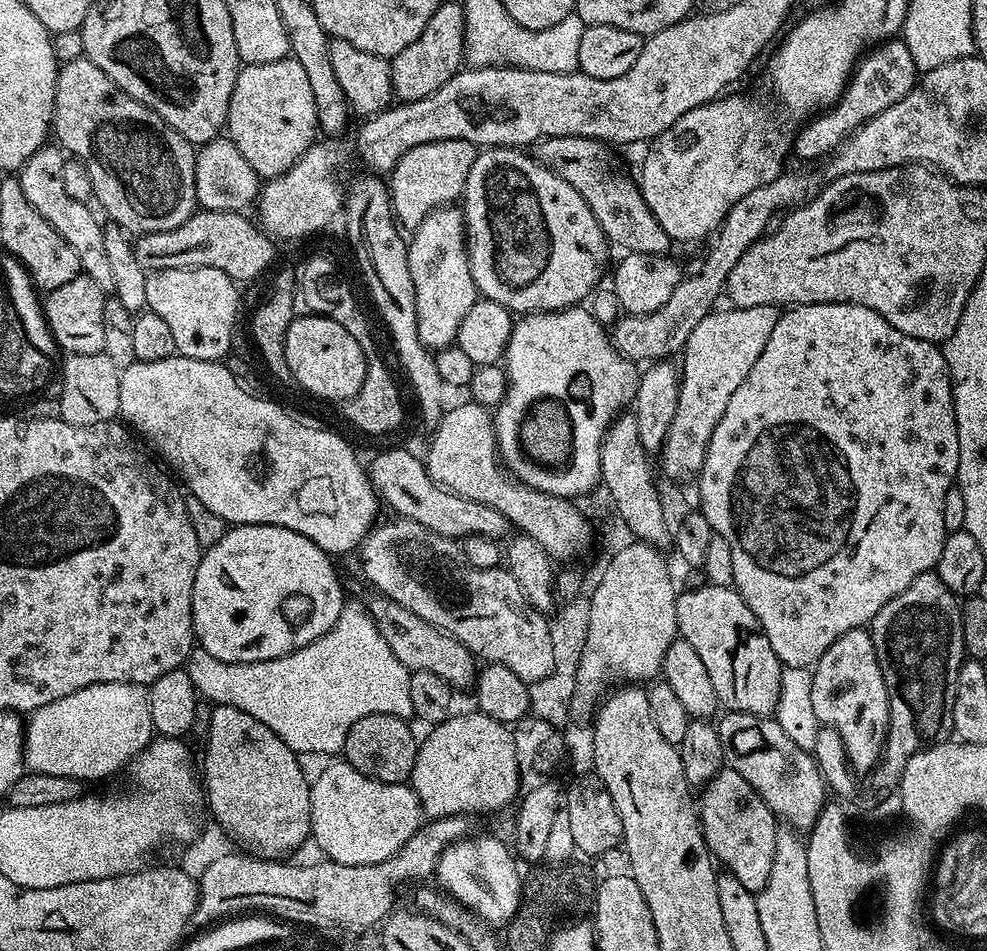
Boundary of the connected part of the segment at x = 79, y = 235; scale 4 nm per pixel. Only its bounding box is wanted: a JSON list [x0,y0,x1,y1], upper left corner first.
[18,142,114,290]

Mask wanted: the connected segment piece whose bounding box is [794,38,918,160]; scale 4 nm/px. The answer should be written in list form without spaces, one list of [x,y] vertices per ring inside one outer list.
[[[893,38],[887,42],[877,43],[871,50],[865,51],[857,63],[855,73],[839,100],[823,114],[811,117],[797,131],[794,137],[795,155],[800,155],[804,160],[812,160],[815,156],[824,158],[834,153],[870,118],[882,114],[882,110],[906,98],[906,94],[910,94],[910,90],[916,87],[917,83],[918,69],[903,39]]]

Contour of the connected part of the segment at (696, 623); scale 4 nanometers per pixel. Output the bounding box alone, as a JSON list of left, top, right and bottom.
[676,583,780,716]

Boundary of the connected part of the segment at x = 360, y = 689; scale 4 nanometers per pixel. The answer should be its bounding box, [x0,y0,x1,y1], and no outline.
[186,603,412,756]

